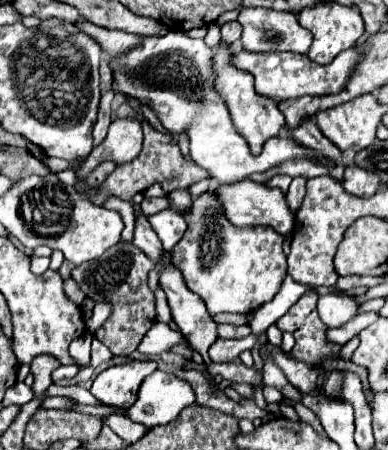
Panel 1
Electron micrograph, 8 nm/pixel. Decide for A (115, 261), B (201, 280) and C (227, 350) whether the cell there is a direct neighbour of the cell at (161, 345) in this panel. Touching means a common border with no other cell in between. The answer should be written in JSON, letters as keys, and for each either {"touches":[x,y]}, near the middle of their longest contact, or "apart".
{"A":{"touches":[144,334]},"B":"apart","C":"apart"}

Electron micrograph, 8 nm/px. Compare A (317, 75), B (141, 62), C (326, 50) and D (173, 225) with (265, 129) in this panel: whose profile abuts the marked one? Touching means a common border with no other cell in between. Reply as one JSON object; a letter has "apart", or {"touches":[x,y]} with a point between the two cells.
{"A":{"touches":[253,80]},"B":{"touches":[232,118]},"C":"apart","D":"apart"}

